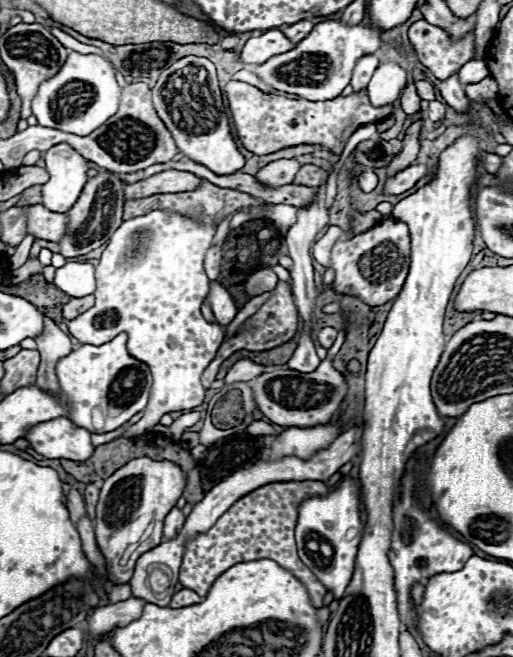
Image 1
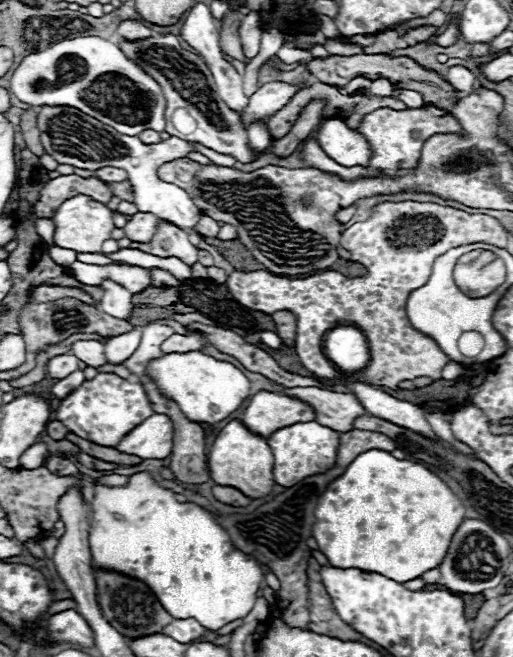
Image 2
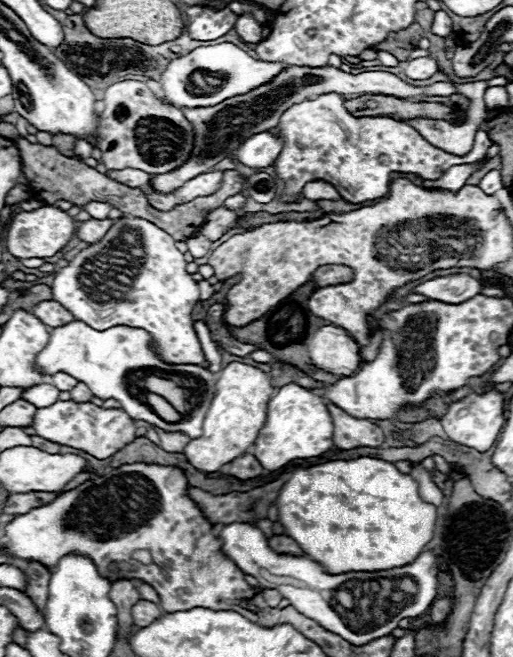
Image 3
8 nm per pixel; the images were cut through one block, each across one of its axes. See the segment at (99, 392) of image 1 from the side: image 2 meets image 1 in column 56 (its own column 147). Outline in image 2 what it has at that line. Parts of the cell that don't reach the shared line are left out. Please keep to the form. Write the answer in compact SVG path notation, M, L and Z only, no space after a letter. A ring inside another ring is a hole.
M170 352L152 360L146 366L146 374L156 382L158 390L174 400L180 412L192 422L216 424L228 418L250 396L248 378L230 362L214 360L202 352Z

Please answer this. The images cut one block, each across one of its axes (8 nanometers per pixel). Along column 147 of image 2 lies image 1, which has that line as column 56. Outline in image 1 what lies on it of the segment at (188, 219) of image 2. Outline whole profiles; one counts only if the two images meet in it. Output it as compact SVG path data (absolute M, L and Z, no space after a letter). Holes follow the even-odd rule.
M56 144L44 162L50 180L42 188L42 204L52 212L68 212L88 182L88 160L68 144Z

